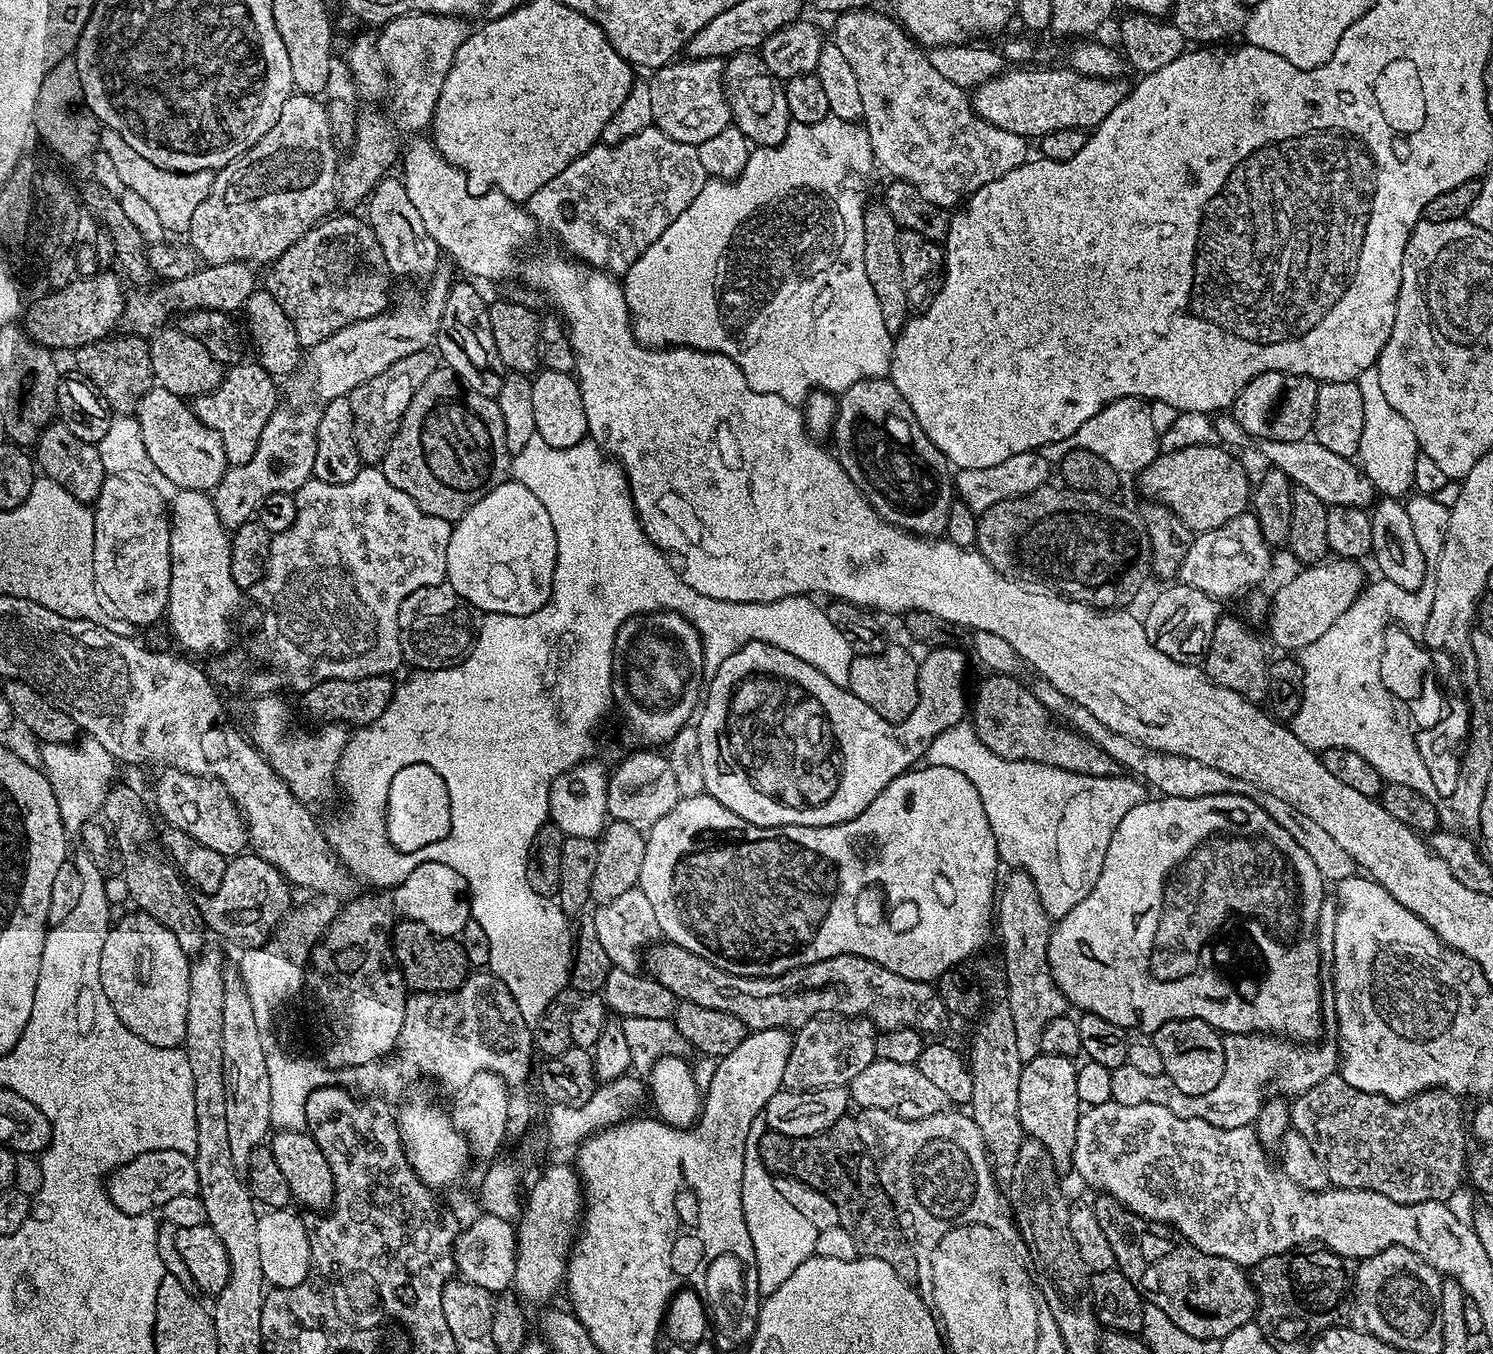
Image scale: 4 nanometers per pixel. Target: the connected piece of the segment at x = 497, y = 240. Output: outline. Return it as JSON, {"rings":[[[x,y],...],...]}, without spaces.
{"rings":[[[431,139],[416,140],[409,148],[407,145],[402,156],[403,164],[406,192],[418,214],[422,214],[430,238],[434,238],[445,257],[450,256],[462,271],[477,276],[472,277],[477,281],[504,280],[515,274],[520,262],[516,251],[538,230],[527,207],[495,190],[484,190],[481,196],[471,196],[467,174],[450,164]]]}

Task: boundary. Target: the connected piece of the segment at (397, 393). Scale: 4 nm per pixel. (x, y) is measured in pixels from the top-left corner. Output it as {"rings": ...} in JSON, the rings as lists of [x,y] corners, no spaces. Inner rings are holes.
{"rings":[[[425,350],[406,354],[406,358],[398,358],[394,366],[382,370],[382,374],[370,378],[370,382],[362,382],[353,392],[348,393],[350,410],[354,410],[354,438],[360,459],[365,465],[376,466],[383,461],[388,443],[394,438],[418,386],[422,386],[422,382],[434,374],[438,360],[430,353]]]}

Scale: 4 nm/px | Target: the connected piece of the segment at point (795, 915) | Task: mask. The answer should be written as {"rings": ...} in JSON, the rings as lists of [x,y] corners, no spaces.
{"rings":[[[928,764],[923,767],[906,771],[898,778],[894,778],[894,782],[890,782],[890,786],[886,786],[886,790],[882,790],[882,794],[878,794],[878,798],[874,798],[874,802],[870,802],[870,806],[866,806],[866,810],[862,810],[862,814],[858,814],[858,818],[854,818],[845,824],[835,824],[834,826],[778,826],[777,828],[763,828],[762,826],[754,826],[754,822],[746,822],[746,818],[738,818],[738,814],[734,814],[734,810],[726,810],[726,806],[722,806],[722,802],[718,802],[713,796],[701,794],[683,797],[674,806],[674,810],[670,810],[670,814],[658,818],[658,822],[654,822],[654,826],[648,829],[646,833],[646,858],[642,858],[642,874],[640,875],[638,886],[642,890],[642,894],[646,894],[646,899],[649,900],[651,908],[654,909],[654,918],[658,918],[658,926],[661,933],[671,943],[682,946],[686,950],[706,958],[706,962],[714,962],[714,966],[718,966],[718,970],[726,970],[735,976],[781,976],[795,968],[801,968],[814,962],[822,962],[826,958],[861,956],[882,965],[886,970],[890,970],[894,974],[902,974],[902,978],[935,982],[939,980],[946,970],[968,962],[964,960],[970,959],[975,952],[982,951],[988,944],[988,935],[993,935],[994,905],[998,895],[996,867],[1001,867],[1002,861],[996,849],[996,839],[994,838],[994,830],[990,826],[990,818],[986,818],[986,810],[982,810],[982,798],[978,794],[978,790],[974,790],[974,782],[970,782],[970,778],[966,778],[966,774],[955,772],[947,766]]]}

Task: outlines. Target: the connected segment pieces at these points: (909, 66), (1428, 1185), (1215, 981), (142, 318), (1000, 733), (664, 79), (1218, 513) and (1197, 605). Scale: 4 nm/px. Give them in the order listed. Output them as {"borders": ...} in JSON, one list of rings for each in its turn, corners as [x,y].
{"borders":[[[[867,7],[839,13],[835,17],[834,43],[838,50],[842,50],[846,62],[850,62],[854,78],[858,78],[864,111],[862,124],[868,130],[875,163],[879,167],[881,164],[889,172],[889,177],[910,182],[918,194],[926,198],[926,202],[934,202],[945,210],[955,209],[982,186],[1025,164],[1030,156],[1029,141],[1010,130],[1002,130],[981,120],[972,110],[969,93],[942,78],[918,47],[917,41],[891,15],[883,16],[872,11],[871,7]]],[[[1339,1074],[1322,1078],[1318,1086],[1310,1086],[1291,1101],[1291,1127],[1322,1158],[1329,1181],[1338,1188],[1357,1188],[1380,1192],[1386,1198],[1403,1204],[1451,1201],[1451,1196],[1466,1180],[1469,1133],[1466,1131],[1466,1112],[1460,1109],[1461,1097],[1453,1096],[1444,1088],[1427,1088],[1408,1100],[1391,1100],[1370,1094],[1347,1084]]],[[[1160,796],[1144,800],[1114,830],[1110,846],[1106,849],[1106,862],[1102,862],[1102,874],[1094,882],[1094,890],[1070,910],[1062,919],[1055,921],[1048,943],[1048,965],[1052,977],[1069,1005],[1080,1012],[1093,1012],[1106,1022],[1114,1022],[1129,1030],[1139,1029],[1149,1034],[1156,1032],[1171,1020],[1198,1018],[1221,1034],[1273,1033],[1283,1034],[1293,1042],[1316,1042],[1321,1039],[1321,987],[1320,951],[1317,940],[1319,914],[1324,904],[1326,882],[1318,874],[1310,854],[1262,810],[1250,796],[1207,796],[1206,798],[1170,798]]],[[[235,260],[225,264],[197,267],[196,272],[186,278],[160,282],[147,290],[129,291],[124,301],[123,331],[133,336],[148,338],[165,327],[167,320],[164,319],[167,316],[175,317],[177,314],[194,312],[198,308],[229,314],[236,314],[236,311],[239,313],[245,307],[252,292],[258,288],[256,276],[252,272],[255,272],[253,265],[242,260]]],[[[985,675],[985,680],[976,688],[976,700],[970,704],[970,721],[976,729],[977,738],[994,754],[998,754],[1007,760],[1029,760],[1034,764],[1045,764],[1051,768],[1061,768],[1067,772],[1077,772],[1087,776],[1119,776],[1122,766],[1110,754],[1106,754],[1094,742],[1090,742],[1085,736],[1080,735],[1075,728],[1065,726],[1059,719],[1034,698],[1031,687],[1015,676]]],[[[677,59],[663,68],[651,73],[652,81],[648,84],[648,108],[652,111],[651,123],[662,130],[672,140],[687,144],[701,144],[706,138],[714,138],[714,134],[722,134],[722,130],[730,127],[732,112],[726,102],[724,93],[724,60],[690,60]]],[[[1216,444],[1206,446],[1186,446],[1186,450],[1160,452],[1156,460],[1138,473],[1140,492],[1149,501],[1164,504],[1193,533],[1209,532],[1230,518],[1238,518],[1250,504],[1250,484],[1248,488],[1248,472],[1231,456],[1229,449]]],[[[1172,582],[1161,588],[1164,589],[1153,598],[1152,605],[1148,608],[1148,617],[1145,615],[1142,620],[1146,634],[1154,638],[1155,646],[1159,652],[1166,654],[1174,662],[1199,665],[1210,650],[1210,638],[1222,615],[1221,601],[1207,596],[1202,590],[1191,588],[1189,584]]]]}

